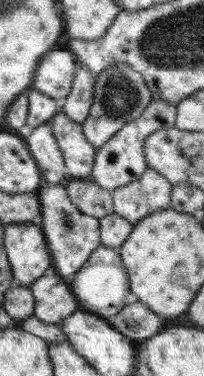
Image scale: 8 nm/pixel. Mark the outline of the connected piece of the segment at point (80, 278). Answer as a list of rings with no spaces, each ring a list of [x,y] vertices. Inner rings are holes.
[[[102,245],[92,251],[90,258],[81,270],[74,274],[73,281],[68,285],[75,294],[80,308],[107,320],[125,306],[124,298],[131,292],[121,256],[116,250]]]

